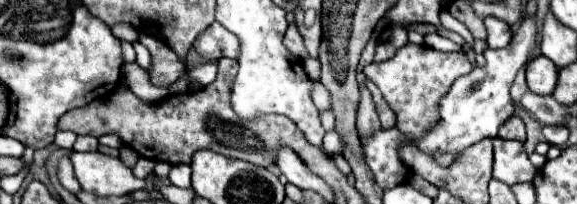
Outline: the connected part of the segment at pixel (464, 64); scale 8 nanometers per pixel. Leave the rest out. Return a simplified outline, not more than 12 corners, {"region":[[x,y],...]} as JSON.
{"region":[[407,43],[363,73],[397,115],[423,137],[441,101],[471,73],[463,51]]}

